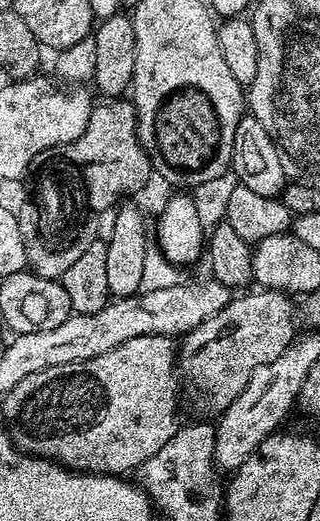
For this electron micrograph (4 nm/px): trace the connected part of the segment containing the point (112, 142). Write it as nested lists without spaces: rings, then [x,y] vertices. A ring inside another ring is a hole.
[[[125,97],[101,102],[94,106],[87,129],[83,129],[81,136],[68,144],[65,151],[78,168],[89,167],[87,183],[90,188],[109,183],[110,193],[117,195],[121,191],[121,183],[125,187],[141,187],[149,178],[154,178],[155,172],[137,136],[137,110],[133,102]]]

